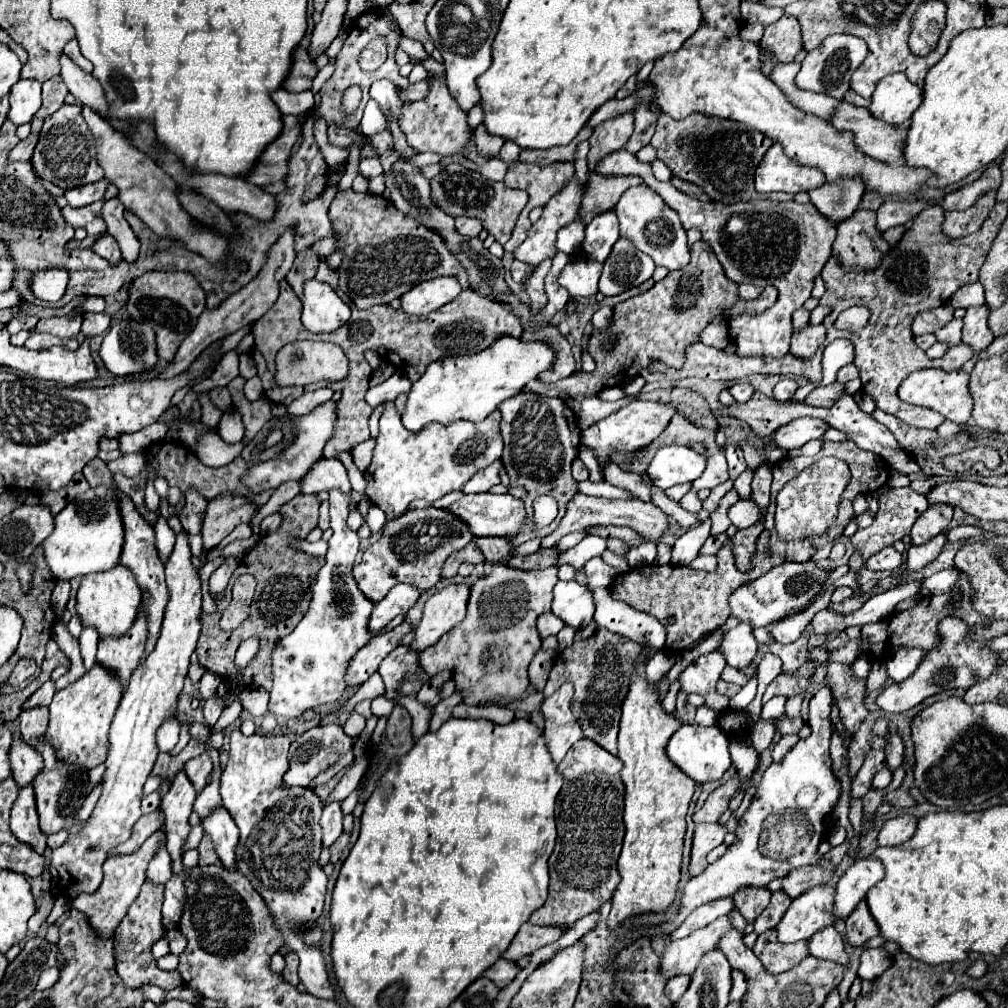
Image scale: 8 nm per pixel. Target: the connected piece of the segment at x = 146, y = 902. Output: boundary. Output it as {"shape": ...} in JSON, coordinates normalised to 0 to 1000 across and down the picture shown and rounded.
{"shape":[[[148,875],[142,877],[136,893],[130,897],[126,909],[120,913],[120,917],[114,923],[114,954],[116,954],[116,966],[120,968],[122,976],[128,980],[136,980],[140,976],[152,974],[154,978],[162,982],[170,982],[174,978],[182,976],[182,970],[176,962],[166,964],[158,962],[154,956],[154,950],[150,946],[150,938],[162,931],[162,915],[160,915],[160,895],[162,895],[162,879],[152,879]]]}

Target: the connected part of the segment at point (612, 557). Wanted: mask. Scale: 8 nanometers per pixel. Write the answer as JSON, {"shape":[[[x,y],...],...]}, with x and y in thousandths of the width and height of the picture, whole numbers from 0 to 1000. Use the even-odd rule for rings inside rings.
{"shape":[[[600,546],[596,553],[600,558],[604,558],[604,560],[608,562],[613,568],[621,567],[624,564],[624,561],[620,553],[613,552],[604,546]]]}

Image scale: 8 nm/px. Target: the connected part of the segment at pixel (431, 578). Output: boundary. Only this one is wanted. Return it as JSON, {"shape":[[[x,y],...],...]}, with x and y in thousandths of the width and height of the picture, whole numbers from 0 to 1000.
{"shape":[[[410,504],[404,506],[398,514],[384,518],[380,524],[380,532],[362,546],[358,560],[350,563],[350,571],[364,589],[366,595],[376,597],[394,577],[414,579],[416,585],[426,585],[438,575],[438,563],[441,556],[451,548],[463,542],[467,536],[467,526],[463,518],[453,514],[449,508],[441,504]]]}

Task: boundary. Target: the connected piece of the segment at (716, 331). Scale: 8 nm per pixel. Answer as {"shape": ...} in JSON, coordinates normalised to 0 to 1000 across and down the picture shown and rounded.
{"shape":[[[713,317],[709,321],[703,321],[701,329],[697,329],[697,341],[701,343],[709,343],[709,345],[719,345],[723,341],[723,327],[721,321],[713,321]]]}

